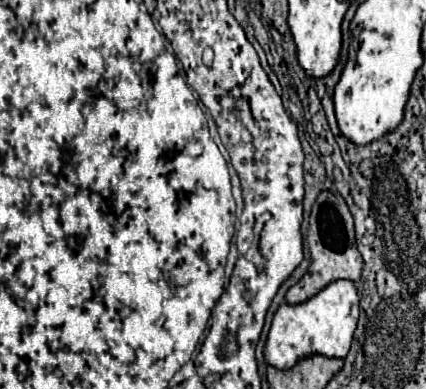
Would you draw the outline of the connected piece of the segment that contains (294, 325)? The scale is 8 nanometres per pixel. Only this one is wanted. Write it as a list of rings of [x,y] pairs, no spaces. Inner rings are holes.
[[[335,280],[315,296],[301,304],[283,302],[273,316],[273,324],[265,344],[265,358],[279,370],[289,370],[303,354],[327,354],[329,358],[345,358],[353,340],[359,318],[359,296],[353,280]]]

